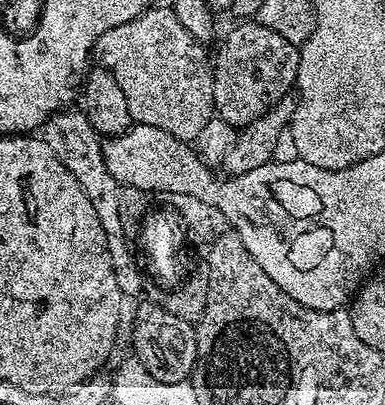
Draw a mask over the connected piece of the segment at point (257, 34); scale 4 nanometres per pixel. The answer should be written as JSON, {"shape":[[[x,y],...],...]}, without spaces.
{"shape":[[[257,21],[234,27],[222,39],[218,52],[213,52],[214,109],[219,119],[233,120],[234,107],[250,111],[254,103],[264,112],[271,105],[287,98],[298,82],[299,48],[285,40],[275,28],[266,28]]]}

